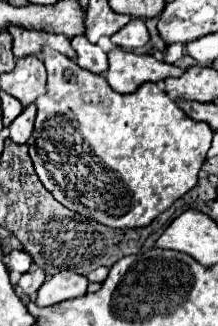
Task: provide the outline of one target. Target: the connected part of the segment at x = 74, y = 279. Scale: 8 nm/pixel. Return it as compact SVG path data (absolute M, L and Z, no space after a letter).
M61 271L41 285L41 289L37 291L35 303L39 307L47 307L65 299L81 297L87 293L87 285L89 285L87 277L73 271Z

